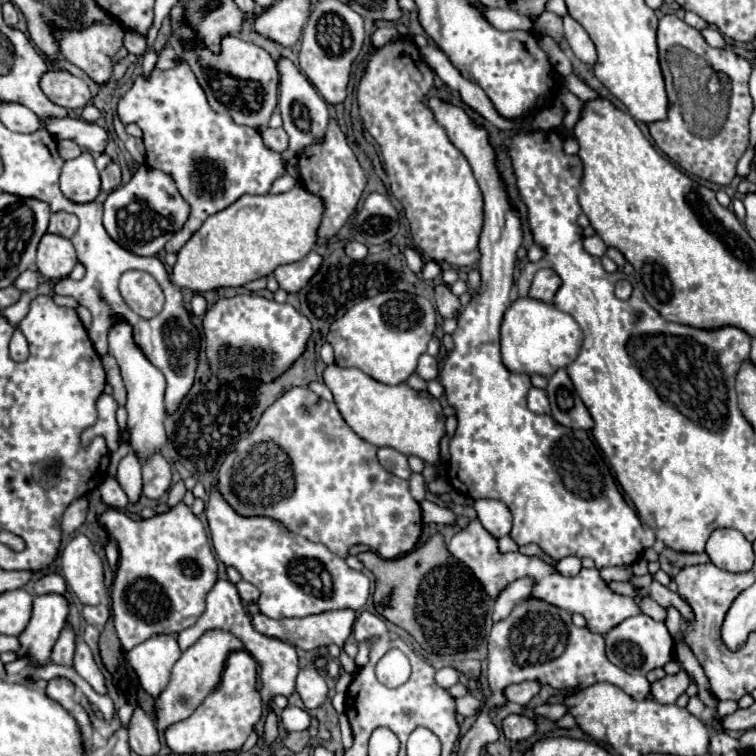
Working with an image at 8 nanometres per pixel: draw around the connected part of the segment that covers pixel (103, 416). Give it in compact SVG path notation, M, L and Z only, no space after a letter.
M106 393L98 399L98 423L94 425L94 433L106 439L110 451L116 451L120 445L120 427L116 423L118 404L114 398Z

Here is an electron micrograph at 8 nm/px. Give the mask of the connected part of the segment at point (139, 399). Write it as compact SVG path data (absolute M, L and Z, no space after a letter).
M116 317L108 331L110 355L118 361L120 373L128 391L126 411L128 411L128 431L130 431L130 447L138 453L138 457L148 457L164 445L164 387L166 379L160 369L156 369L144 355L144 351L136 345L132 327L126 319Z

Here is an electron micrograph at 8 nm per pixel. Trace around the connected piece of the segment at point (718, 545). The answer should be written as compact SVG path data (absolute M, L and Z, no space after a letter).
M716 529L706 543L706 553L718 569L730 573L746 573L754 567L752 543L736 529Z

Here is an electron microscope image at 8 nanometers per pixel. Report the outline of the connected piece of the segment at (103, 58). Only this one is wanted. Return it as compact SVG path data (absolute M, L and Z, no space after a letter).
M96 23L82 31L56 31L62 57L86 71L96 83L106 83L112 75L112 55L122 47L124 29L120 25Z

